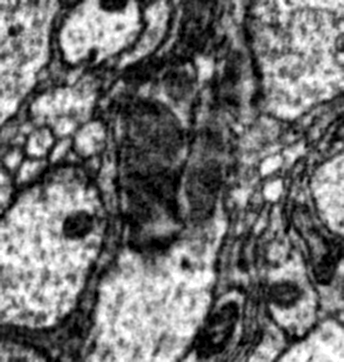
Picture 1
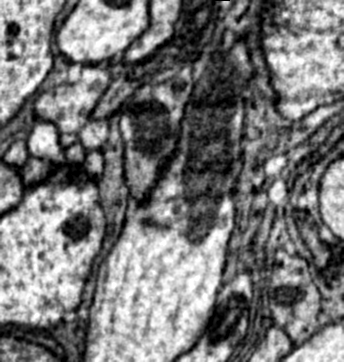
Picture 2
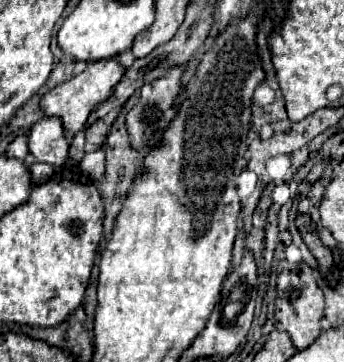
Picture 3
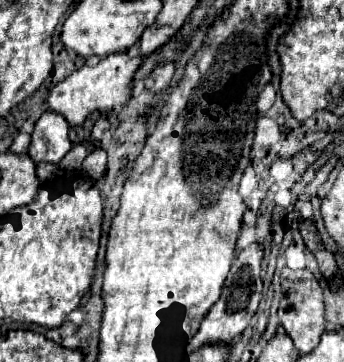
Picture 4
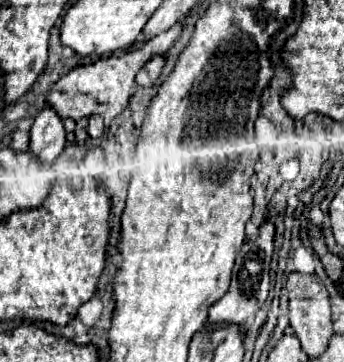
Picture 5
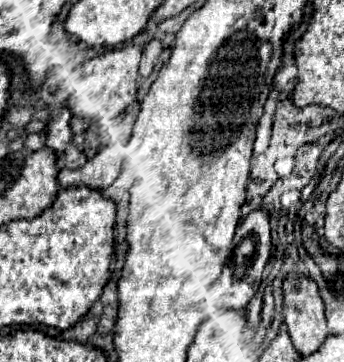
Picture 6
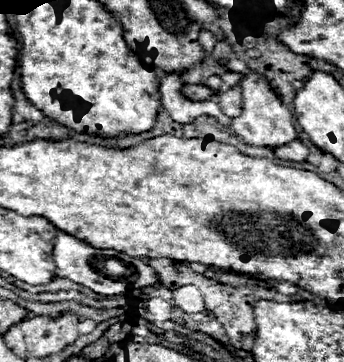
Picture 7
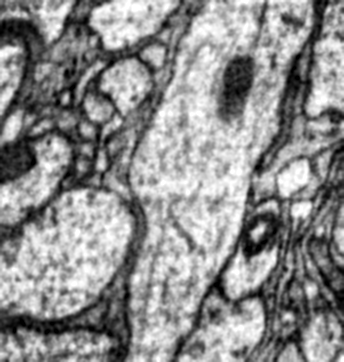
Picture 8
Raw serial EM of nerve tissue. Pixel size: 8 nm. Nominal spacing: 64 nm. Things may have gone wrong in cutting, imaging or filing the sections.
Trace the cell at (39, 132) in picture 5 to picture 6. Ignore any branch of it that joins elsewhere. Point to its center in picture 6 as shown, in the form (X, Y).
(58, 133)

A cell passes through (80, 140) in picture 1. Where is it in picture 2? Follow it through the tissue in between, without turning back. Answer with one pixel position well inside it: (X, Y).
(95, 136)

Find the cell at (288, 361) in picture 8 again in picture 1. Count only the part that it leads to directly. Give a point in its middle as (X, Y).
(274, 339)

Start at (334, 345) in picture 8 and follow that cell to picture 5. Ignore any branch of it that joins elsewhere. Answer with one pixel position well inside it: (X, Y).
(310, 305)

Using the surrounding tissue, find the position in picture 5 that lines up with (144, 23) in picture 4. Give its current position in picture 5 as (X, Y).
(139, 24)

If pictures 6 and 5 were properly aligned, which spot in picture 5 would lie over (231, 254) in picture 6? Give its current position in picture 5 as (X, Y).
(240, 259)

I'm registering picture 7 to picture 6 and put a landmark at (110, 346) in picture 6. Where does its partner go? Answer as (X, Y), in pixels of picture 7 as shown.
(7, 131)

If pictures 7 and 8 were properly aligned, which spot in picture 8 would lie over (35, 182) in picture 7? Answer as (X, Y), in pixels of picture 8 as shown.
(160, 317)

